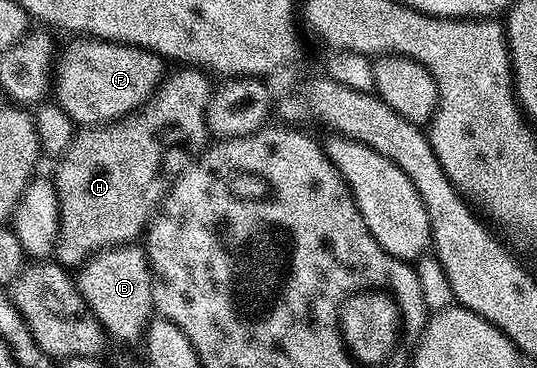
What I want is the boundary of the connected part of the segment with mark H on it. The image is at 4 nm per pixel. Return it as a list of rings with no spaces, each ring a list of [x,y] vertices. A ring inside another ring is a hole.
[[[181,66],[176,70],[178,72],[170,71],[166,75],[158,86],[157,93],[142,108],[129,113],[128,116],[122,119],[113,121],[112,124],[89,126],[78,131],[65,152],[56,161],[57,176],[55,175],[55,183],[57,185],[57,197],[59,198],[59,238],[57,239],[55,260],[56,263],[66,269],[76,270],[97,252],[104,252],[107,248],[115,248],[118,244],[128,244],[136,241],[138,239],[137,235],[140,232],[142,235],[146,231],[147,225],[152,221],[157,209],[160,208],[161,201],[169,193],[169,187],[183,174],[183,170],[187,170],[187,166],[191,166],[193,161],[205,151],[207,141],[210,139],[209,130],[205,126],[205,108],[209,105],[210,96],[213,95],[214,85],[209,84],[210,77],[200,68]]]

